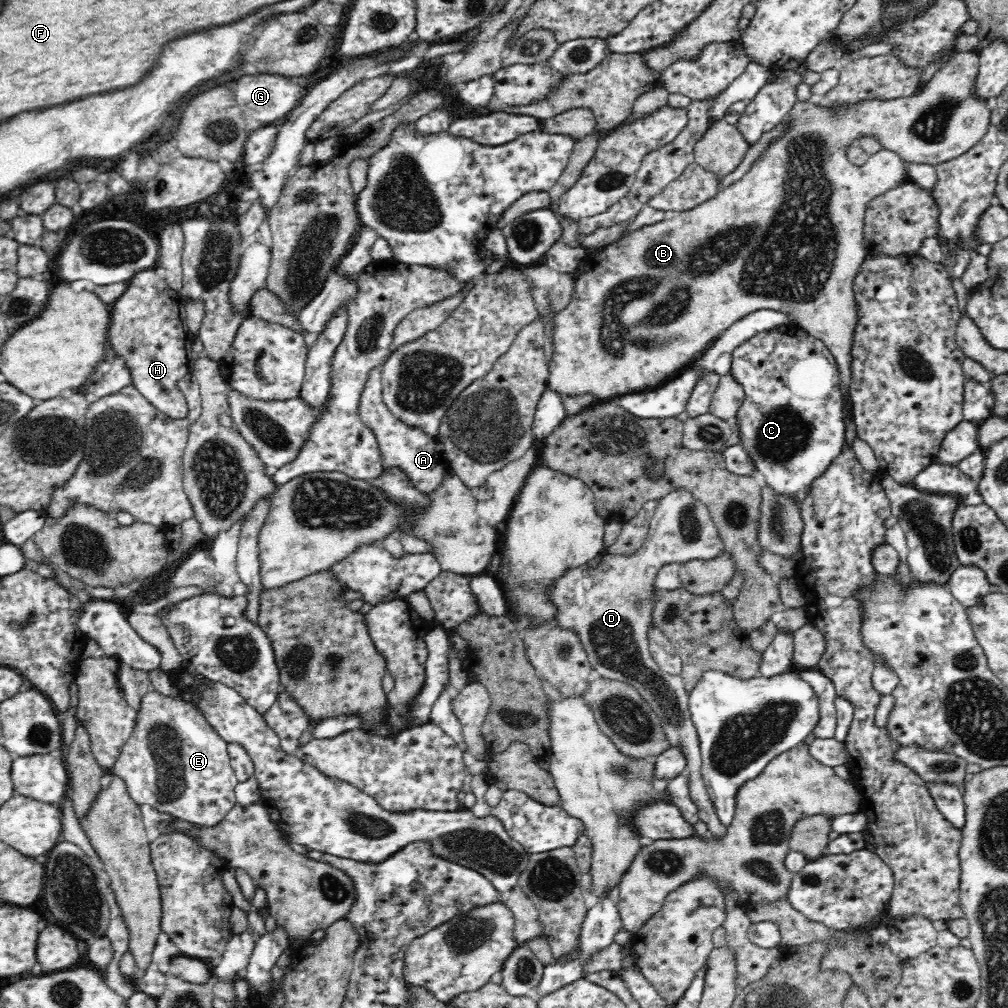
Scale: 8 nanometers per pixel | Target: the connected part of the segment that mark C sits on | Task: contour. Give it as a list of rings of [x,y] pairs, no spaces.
[[[784,324],[759,332],[736,348],[730,372],[745,390],[744,400],[734,418],[739,428],[740,444],[754,462],[756,471],[765,477],[771,488],[780,494],[803,497],[810,482],[816,480],[846,446],[839,371],[833,354],[820,339],[810,336],[802,327]]]

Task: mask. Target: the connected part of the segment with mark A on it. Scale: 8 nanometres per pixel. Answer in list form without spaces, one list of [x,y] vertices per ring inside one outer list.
[[[381,364],[371,372],[370,378],[368,378],[367,387],[364,388],[360,398],[359,417],[376,437],[382,456],[384,474],[398,469],[404,473],[405,480],[408,480],[408,484],[412,485],[412,488],[416,489],[418,493],[426,495],[440,484],[442,474],[449,468],[444,447],[438,439],[430,438],[421,430],[410,428],[392,416],[383,401],[380,369]]]

